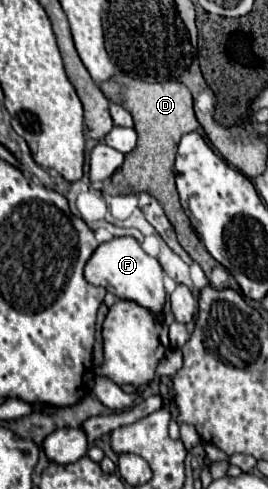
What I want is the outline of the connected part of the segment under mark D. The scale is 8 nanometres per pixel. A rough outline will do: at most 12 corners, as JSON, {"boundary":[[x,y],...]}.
{"boundary":[[179,81],[101,85],[147,127],[125,155],[121,189],[153,195],[181,247],[211,275],[215,259],[175,189],[179,139],[203,135]]}

